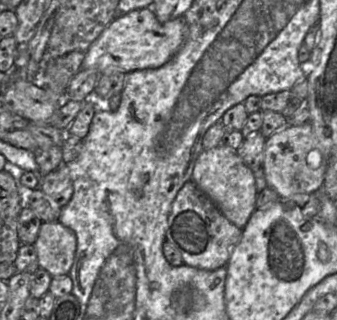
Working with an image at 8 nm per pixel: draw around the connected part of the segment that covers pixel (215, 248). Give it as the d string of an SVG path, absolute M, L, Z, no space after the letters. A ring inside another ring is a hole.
M187 181L178 191L168 217L166 241L182 256L183 264L208 271L226 266L242 229L231 223L192 181Z

